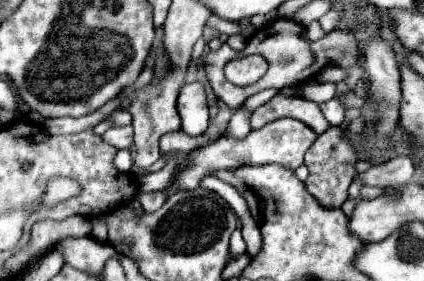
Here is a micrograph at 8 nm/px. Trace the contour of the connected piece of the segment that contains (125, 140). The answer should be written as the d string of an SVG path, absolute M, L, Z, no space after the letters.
M114 126L102 138L116 148L130 148L134 142L134 130L132 126Z

